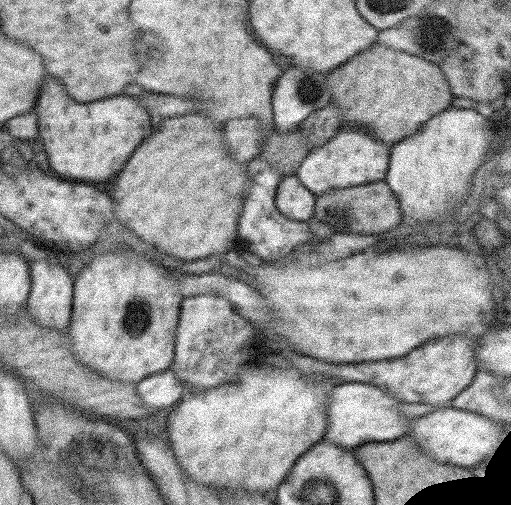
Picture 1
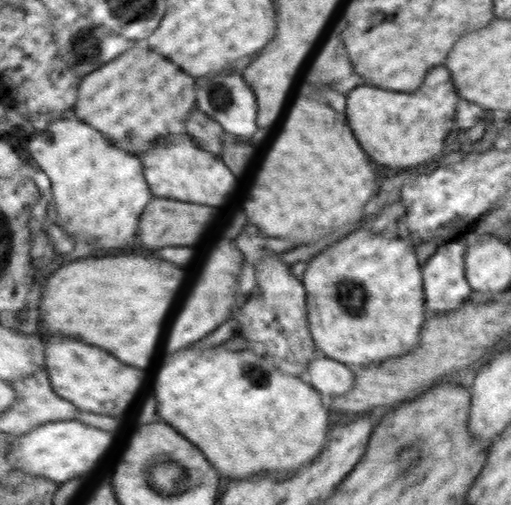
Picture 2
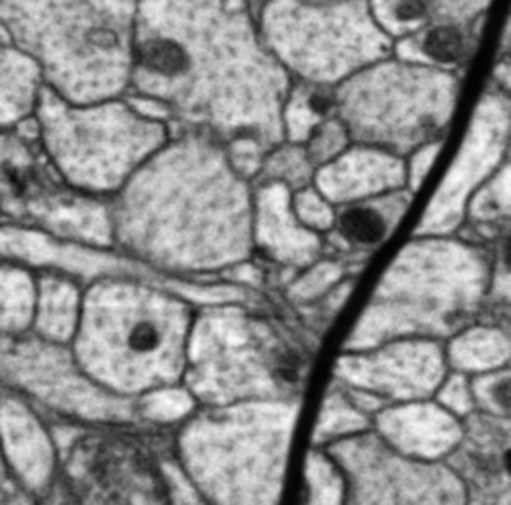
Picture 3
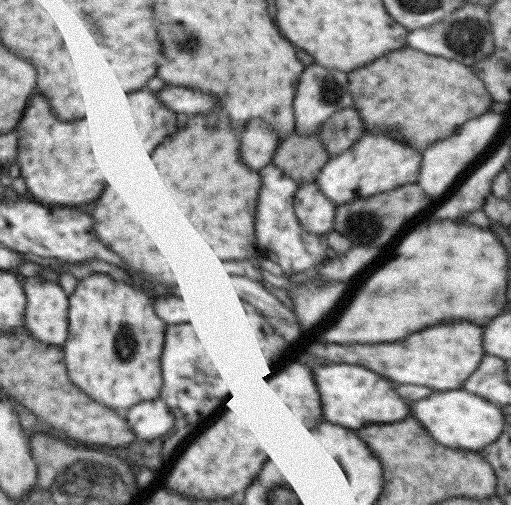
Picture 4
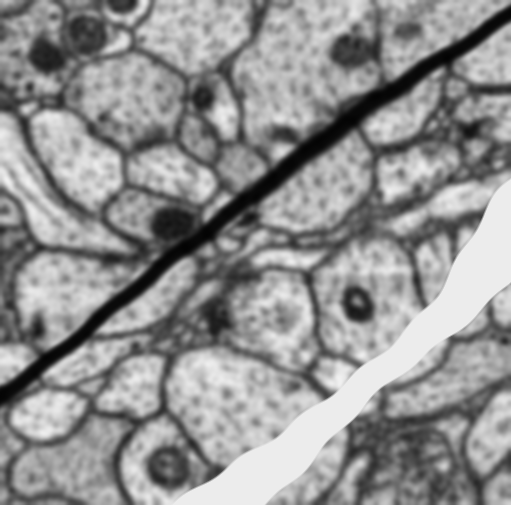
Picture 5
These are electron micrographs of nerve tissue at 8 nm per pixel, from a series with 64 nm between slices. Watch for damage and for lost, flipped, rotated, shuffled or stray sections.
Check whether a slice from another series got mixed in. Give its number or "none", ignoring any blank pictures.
none

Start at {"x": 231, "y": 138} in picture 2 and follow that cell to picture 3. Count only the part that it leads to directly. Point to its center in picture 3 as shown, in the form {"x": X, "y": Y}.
{"x": 290, "y": 163}

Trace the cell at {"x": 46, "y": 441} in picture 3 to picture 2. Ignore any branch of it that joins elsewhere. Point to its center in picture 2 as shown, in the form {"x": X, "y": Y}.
{"x": 499, "y": 386}

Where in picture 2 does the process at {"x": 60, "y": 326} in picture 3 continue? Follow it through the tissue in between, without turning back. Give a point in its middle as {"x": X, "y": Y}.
{"x": 444, "y": 285}

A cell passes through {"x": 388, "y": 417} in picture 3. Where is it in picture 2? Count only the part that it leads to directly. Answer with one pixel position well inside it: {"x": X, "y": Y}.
{"x": 56, "y": 451}

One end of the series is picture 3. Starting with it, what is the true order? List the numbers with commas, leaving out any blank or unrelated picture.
3, 5, 4, 1, 2

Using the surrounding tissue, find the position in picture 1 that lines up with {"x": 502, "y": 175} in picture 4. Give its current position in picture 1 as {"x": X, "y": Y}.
{"x": 496, "y": 201}

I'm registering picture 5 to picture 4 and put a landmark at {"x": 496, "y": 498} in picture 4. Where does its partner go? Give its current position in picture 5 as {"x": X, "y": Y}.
{"x": 9, "y": 492}

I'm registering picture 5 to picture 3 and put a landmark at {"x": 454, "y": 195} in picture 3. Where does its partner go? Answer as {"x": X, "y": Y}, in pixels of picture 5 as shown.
{"x": 35, "y": 205}

